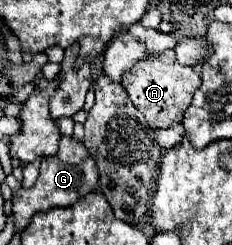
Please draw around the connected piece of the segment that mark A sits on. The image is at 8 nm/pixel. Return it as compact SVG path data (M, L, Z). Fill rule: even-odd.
M166 50L160 56L144 58L140 60L130 72L122 76L122 86L128 92L134 106L144 114L148 126L152 130L168 128L174 122L180 122L184 118L186 108L192 102L194 92L200 88L202 78L194 66L182 66L176 60L174 50Z

